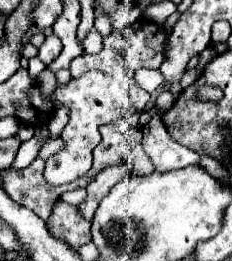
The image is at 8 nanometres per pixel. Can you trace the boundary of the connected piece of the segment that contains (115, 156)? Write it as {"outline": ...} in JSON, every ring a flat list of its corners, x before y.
{"outline":[[136,115,118,123,102,125,100,135,102,135,102,141,94,149,94,165,92,165,92,171,88,171,86,175,86,185,100,169,120,161,132,163,134,175,144,175,154,171,154,165,150,163,150,159,142,149,142,127,138,125]]}

